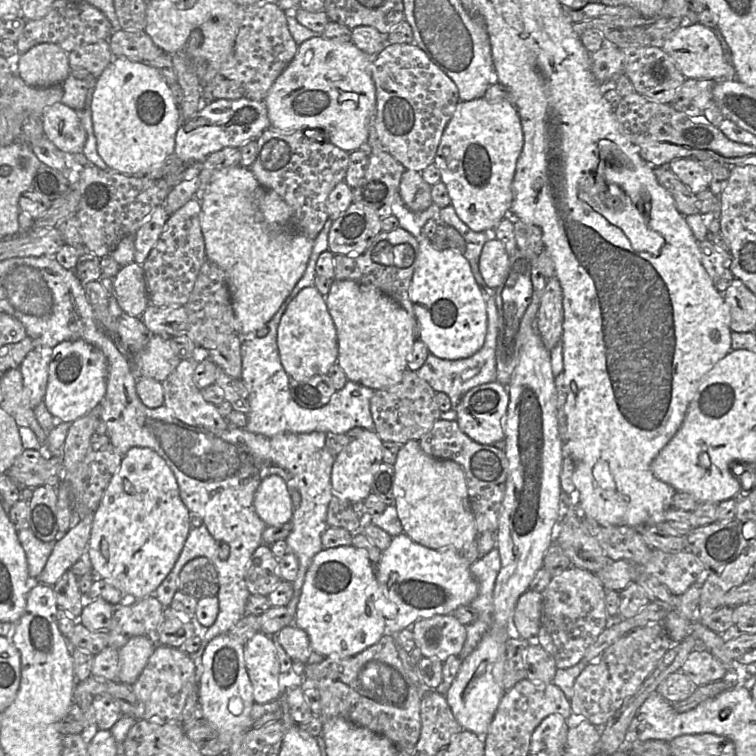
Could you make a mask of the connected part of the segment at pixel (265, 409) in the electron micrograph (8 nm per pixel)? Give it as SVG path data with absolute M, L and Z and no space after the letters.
M327 219L322 230L314 240L312 252L306 270L295 285L289 296L282 303L279 310L267 323L269 332L264 337L256 335L244 336L241 341L242 381L249 394L249 411L246 414L247 424L245 429L252 433L265 436L274 436L280 433L310 433L314 431L324 433L344 434L355 427L367 430L375 428L371 415L370 400L375 391L372 388L347 380L345 386L336 390L329 402L320 408L307 409L300 406L292 397L289 387L290 377L285 371L277 345L277 332L280 320L289 303L305 287L314 286L316 275L316 262L319 255L328 250L328 235L332 220Z

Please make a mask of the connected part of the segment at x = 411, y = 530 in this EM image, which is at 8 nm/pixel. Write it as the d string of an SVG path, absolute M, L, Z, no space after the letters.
M419 440L403 443L394 464L394 497L403 531L429 549L462 549L479 534L462 467L448 459L427 455Z

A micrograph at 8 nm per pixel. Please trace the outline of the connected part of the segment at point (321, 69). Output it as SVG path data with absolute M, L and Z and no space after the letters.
M321 34L298 45L296 55L264 99L270 127L277 131L319 129L325 134L324 140L348 153L364 148L368 141L369 126L376 115L376 87L372 79L375 57L360 50L352 40L328 39Z

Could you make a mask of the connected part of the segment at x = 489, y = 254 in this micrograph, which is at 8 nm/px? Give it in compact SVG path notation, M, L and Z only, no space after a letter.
M499 240L487 241L481 251L479 270L490 288L498 288L509 265L509 255Z

